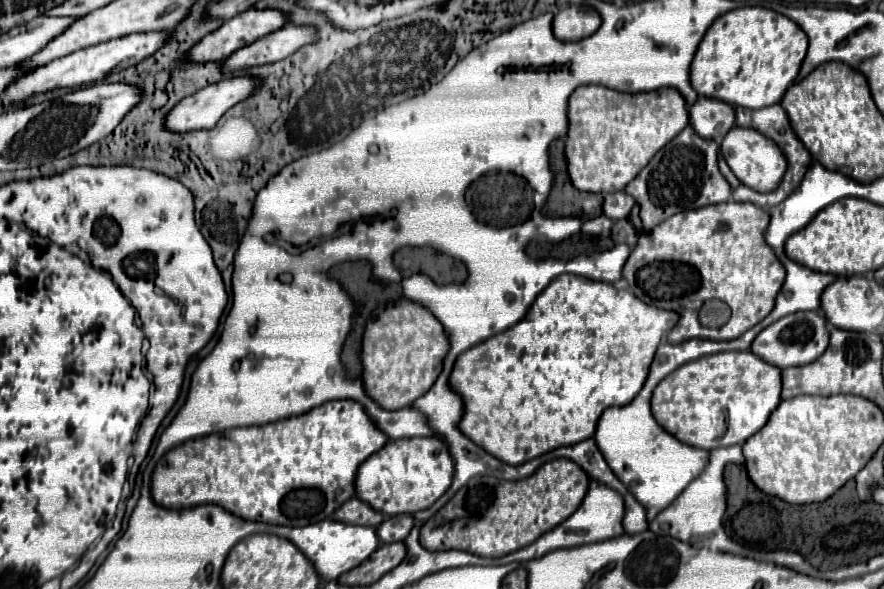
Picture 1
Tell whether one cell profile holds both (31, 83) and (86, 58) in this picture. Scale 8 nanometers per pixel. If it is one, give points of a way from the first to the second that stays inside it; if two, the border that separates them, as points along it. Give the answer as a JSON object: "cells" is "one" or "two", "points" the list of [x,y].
{"cells":"one","points":[[41,78]]}

